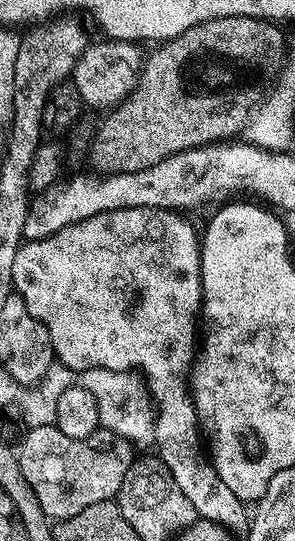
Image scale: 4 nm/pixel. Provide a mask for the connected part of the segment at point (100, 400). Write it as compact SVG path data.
M89 367L78 372L77 383L78 386L89 389L89 393L93 393L102 430L117 433L130 440L133 445L154 444L157 407L142 374L135 371L110 371L100 367Z

